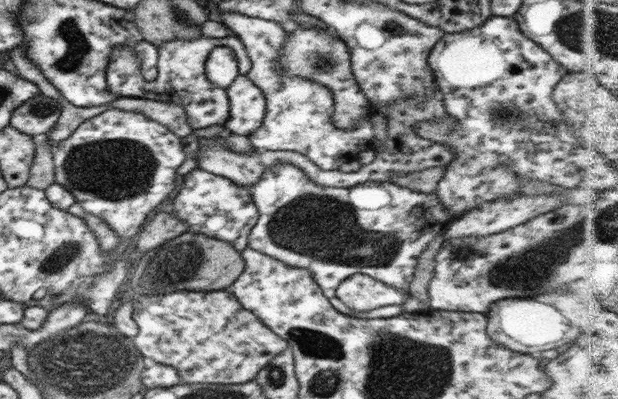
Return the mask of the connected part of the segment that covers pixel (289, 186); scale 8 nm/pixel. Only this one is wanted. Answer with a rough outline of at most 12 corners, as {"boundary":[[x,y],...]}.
{"boundary":[[275,164],[249,186],[246,246],[306,268],[337,312],[366,274],[408,294],[456,219],[436,193],[373,180],[316,185]]}

